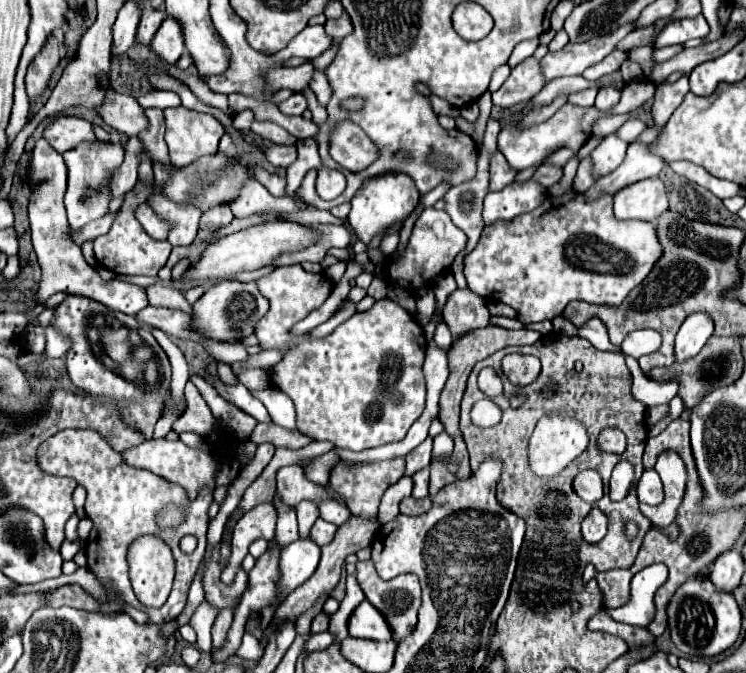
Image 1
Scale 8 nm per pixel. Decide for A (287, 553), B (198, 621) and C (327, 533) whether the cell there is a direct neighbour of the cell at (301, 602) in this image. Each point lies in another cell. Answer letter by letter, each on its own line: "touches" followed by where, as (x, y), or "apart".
A: touches (310, 576)
B: apart
C: touches (331, 539)

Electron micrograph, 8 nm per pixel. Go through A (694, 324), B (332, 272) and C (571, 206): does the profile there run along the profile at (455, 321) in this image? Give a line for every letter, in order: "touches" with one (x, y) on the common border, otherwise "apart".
A: apart
B: apart
C: touches (477, 293)

